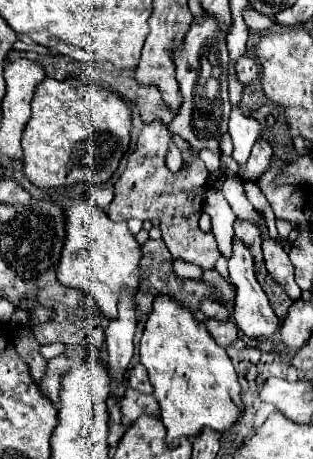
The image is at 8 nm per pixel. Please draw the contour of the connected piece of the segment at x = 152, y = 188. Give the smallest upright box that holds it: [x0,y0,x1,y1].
[108,121,220,271]

